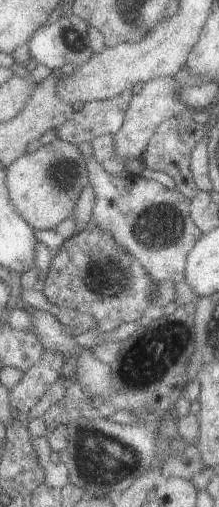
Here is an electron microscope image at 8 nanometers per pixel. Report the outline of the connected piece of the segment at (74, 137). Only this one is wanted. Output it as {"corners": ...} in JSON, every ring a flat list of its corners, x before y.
{"corners":[[131,88,112,98,82,103,64,123,54,127,54,135,60,140,77,145,90,143,105,134,114,134,122,126,124,113,132,97]]}

